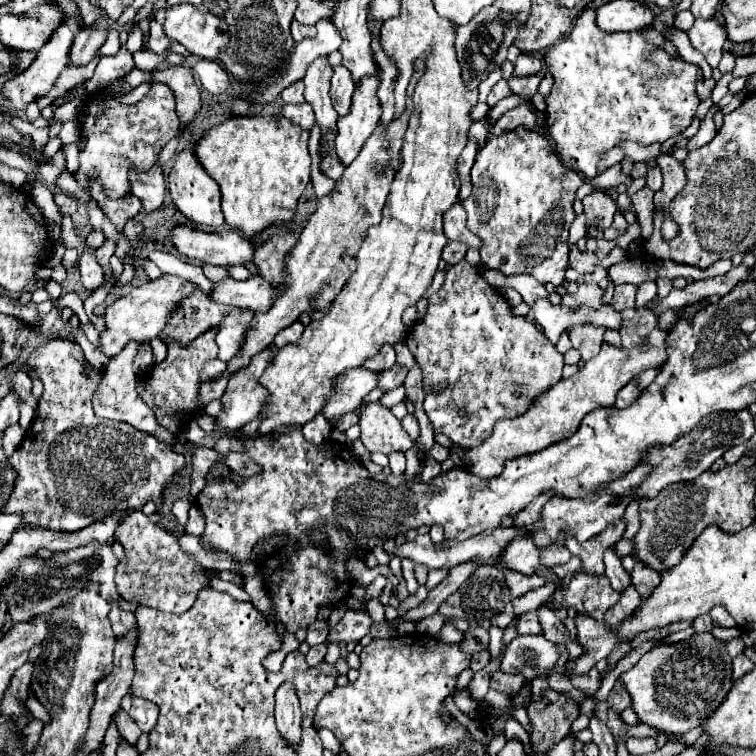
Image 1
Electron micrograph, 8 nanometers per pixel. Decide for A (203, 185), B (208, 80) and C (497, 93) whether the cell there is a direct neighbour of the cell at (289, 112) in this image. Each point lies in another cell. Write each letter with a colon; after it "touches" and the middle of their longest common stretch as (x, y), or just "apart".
A: apart
B: apart
C: apart

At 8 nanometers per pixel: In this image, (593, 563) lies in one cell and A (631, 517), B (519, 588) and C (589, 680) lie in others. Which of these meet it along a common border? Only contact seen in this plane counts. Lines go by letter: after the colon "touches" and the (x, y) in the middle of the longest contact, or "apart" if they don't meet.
A: touches (624, 527)
B: apart
C: apart

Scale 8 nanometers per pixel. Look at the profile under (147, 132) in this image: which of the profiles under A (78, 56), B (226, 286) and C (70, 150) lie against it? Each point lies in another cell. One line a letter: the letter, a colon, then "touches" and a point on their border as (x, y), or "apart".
A: apart
B: apart
C: touches (79, 162)

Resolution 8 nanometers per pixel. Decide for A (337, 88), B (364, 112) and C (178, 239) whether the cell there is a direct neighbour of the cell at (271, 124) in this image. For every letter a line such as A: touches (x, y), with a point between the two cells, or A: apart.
A: apart
B: apart
C: touches (239, 232)

